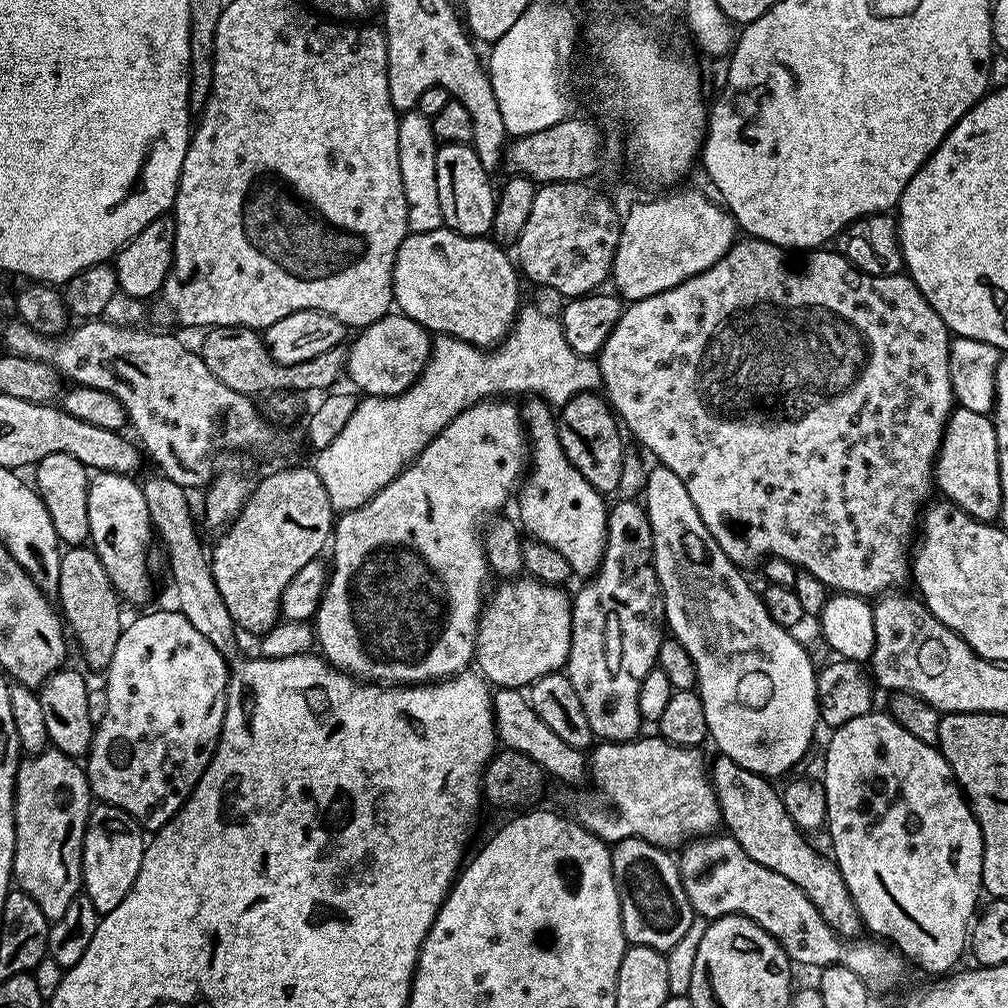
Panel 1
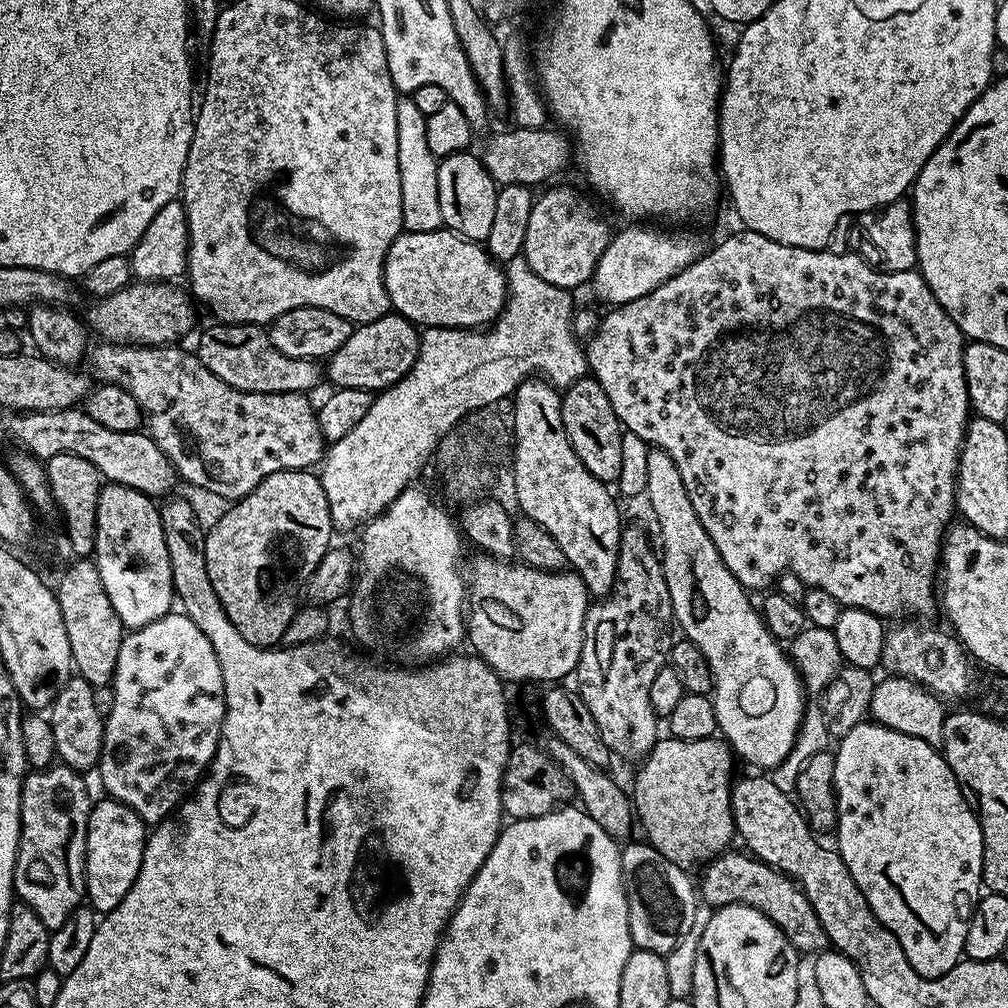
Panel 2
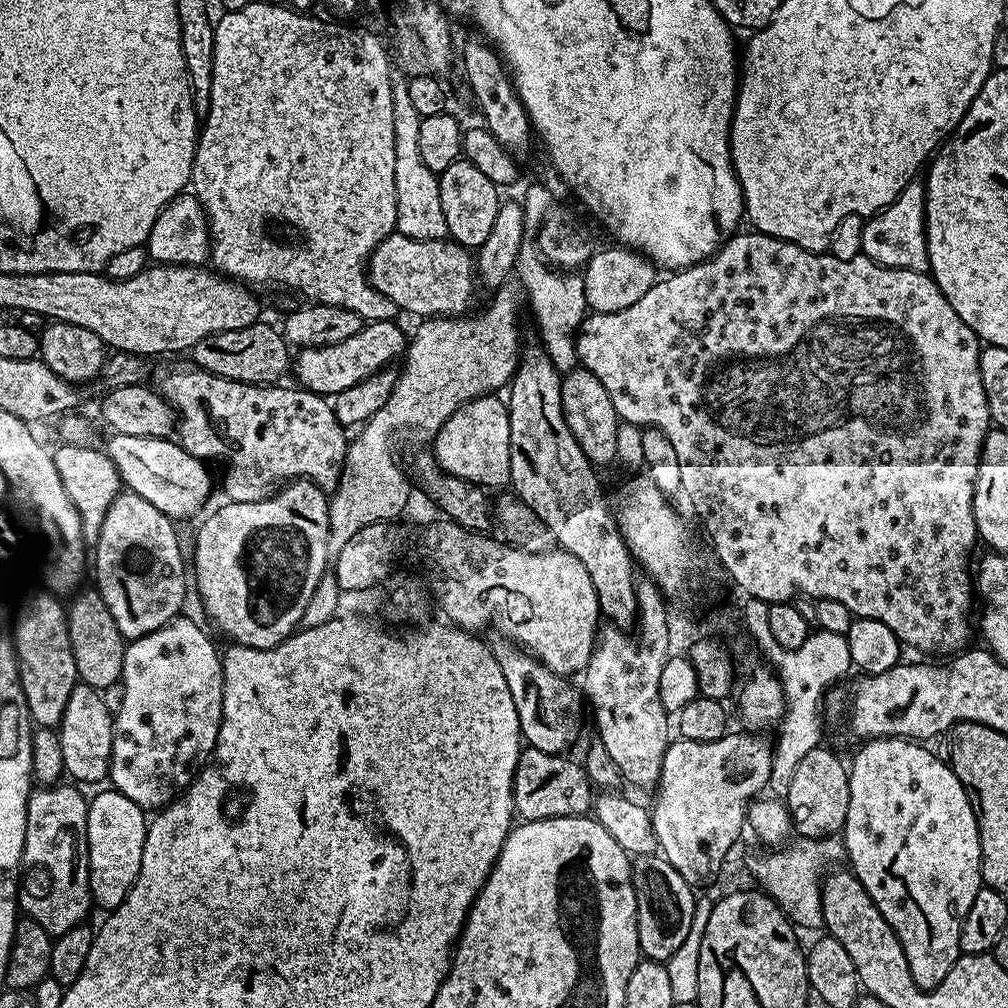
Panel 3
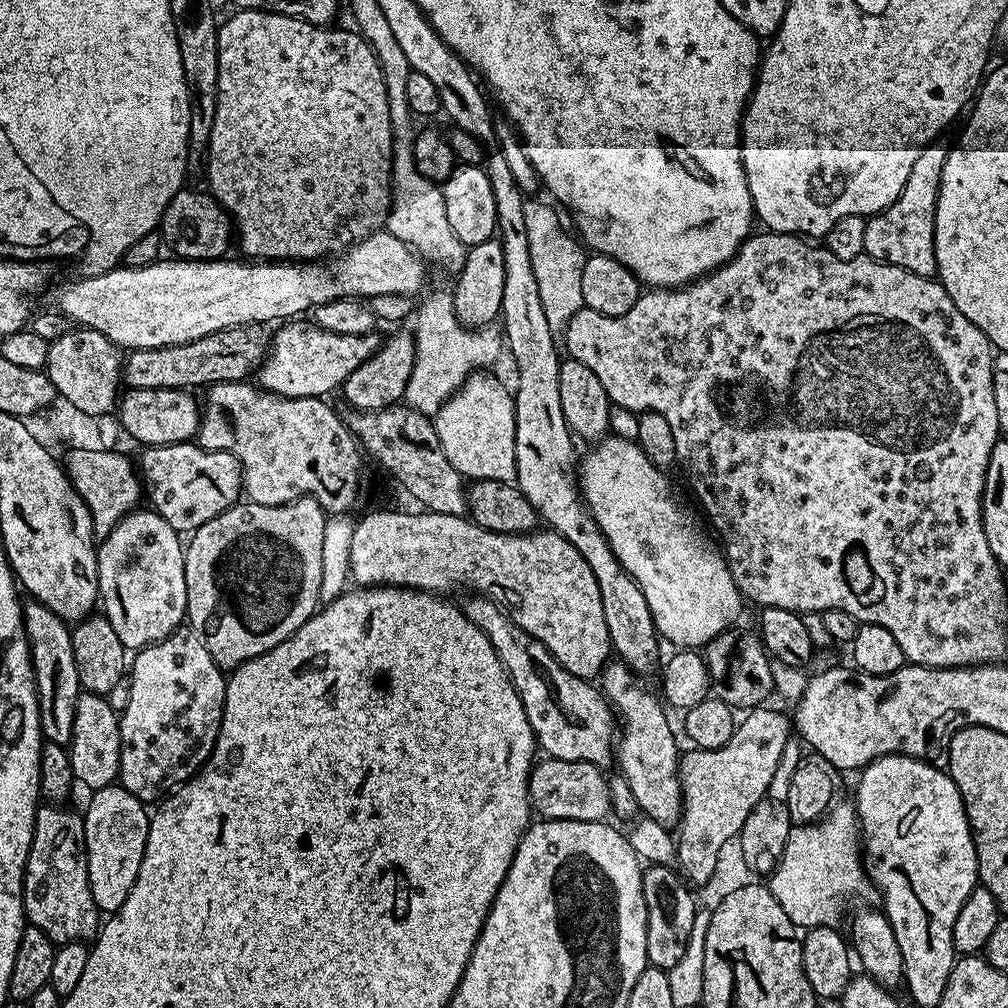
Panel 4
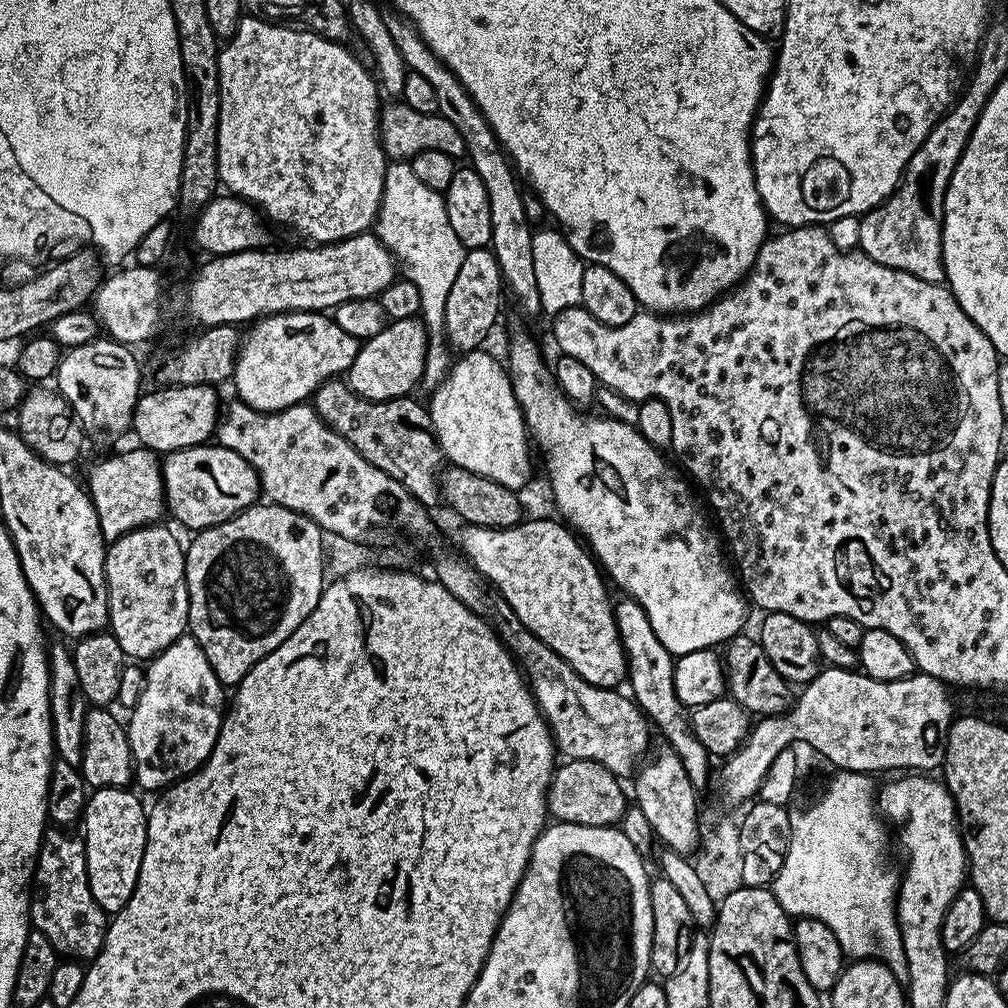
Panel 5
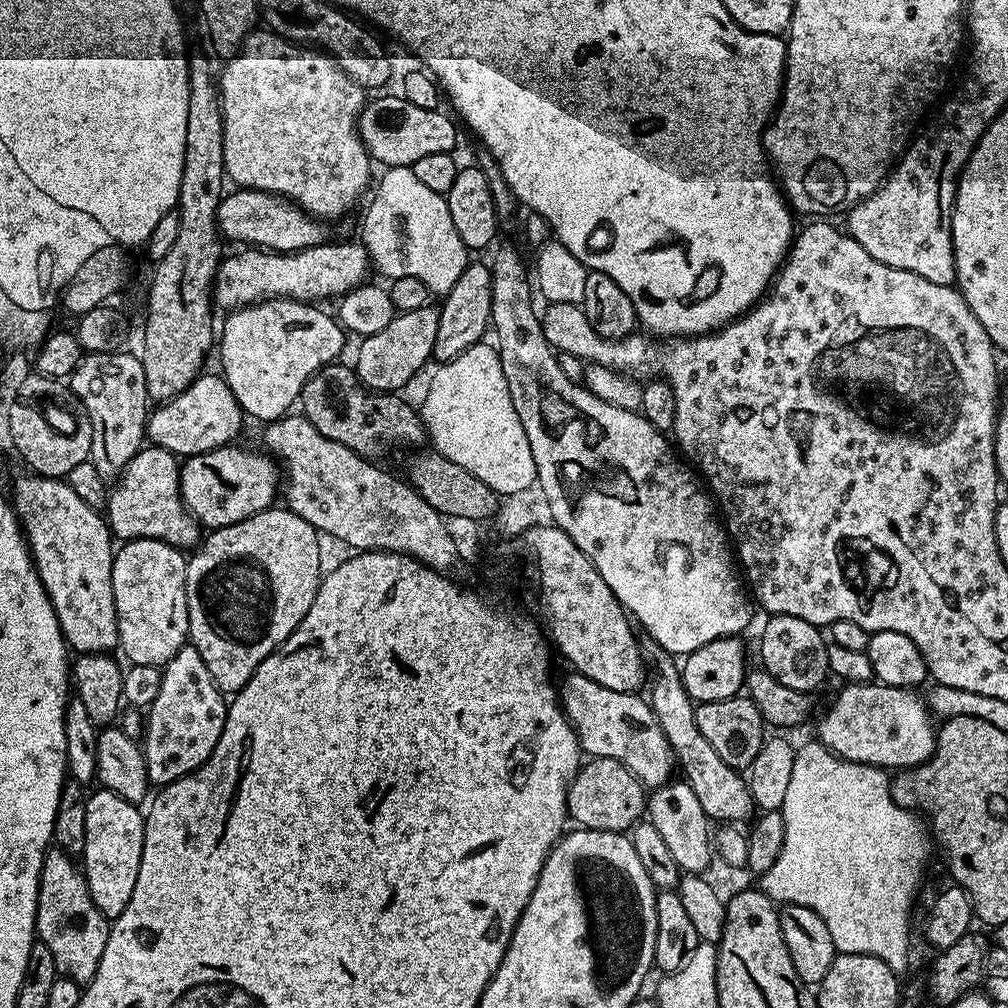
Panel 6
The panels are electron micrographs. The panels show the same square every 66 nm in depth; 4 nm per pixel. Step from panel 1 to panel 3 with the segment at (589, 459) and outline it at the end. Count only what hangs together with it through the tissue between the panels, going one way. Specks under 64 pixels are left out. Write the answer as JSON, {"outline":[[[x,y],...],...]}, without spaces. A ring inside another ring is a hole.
{"outline":[[[577,366],[565,373],[561,377],[560,385],[563,417],[566,418],[566,424],[574,434],[575,441],[582,447],[582,452],[594,466],[602,468],[610,462],[613,463],[617,454],[617,426],[620,419],[606,386],[583,366]]]}

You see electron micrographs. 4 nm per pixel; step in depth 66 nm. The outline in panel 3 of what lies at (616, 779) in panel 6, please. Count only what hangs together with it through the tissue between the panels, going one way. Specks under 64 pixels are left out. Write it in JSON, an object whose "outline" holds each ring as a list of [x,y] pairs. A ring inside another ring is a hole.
{"outline":[[[525,747],[518,758],[518,766],[514,770],[514,786],[512,787],[512,807],[521,821],[545,820],[555,816],[583,816],[593,811],[594,785],[583,763],[567,760],[567,755],[543,752],[537,748]]]}

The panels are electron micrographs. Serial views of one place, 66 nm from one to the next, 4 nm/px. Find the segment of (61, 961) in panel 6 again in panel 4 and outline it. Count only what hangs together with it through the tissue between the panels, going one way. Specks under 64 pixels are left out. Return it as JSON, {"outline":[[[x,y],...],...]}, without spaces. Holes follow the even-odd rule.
{"outline":[[[45,803],[37,807],[34,822],[34,838],[30,842],[30,854],[24,867],[24,914],[27,923],[38,926],[46,938],[61,946],[76,941],[88,942],[99,933],[102,927],[102,913],[96,907],[90,894],[88,881],[88,852],[84,849],[86,834],[84,833],[84,817],[78,811],[71,812],[68,806],[57,806]]]}

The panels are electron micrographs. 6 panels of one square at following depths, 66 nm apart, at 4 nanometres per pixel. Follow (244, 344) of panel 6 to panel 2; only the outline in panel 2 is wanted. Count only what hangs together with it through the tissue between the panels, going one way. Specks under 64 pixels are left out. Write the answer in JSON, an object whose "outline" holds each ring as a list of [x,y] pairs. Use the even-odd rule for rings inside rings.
{"outline":[[[389,314],[378,318],[369,324],[361,324],[353,327],[350,338],[342,342],[342,346],[326,360],[326,376],[332,379],[337,389],[361,388],[368,392],[375,393],[396,384],[403,376],[409,375],[417,367],[416,359],[420,353],[420,332],[417,325],[411,320],[399,314]]]}

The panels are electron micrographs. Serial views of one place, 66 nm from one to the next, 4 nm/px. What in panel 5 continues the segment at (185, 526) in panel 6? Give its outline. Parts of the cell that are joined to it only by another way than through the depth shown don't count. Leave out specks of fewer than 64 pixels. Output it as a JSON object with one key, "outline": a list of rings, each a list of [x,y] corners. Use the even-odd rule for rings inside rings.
{"outline":[[[135,446],[129,452],[120,452],[117,456],[110,456],[106,460],[100,460],[92,469],[88,472],[88,480],[86,479],[86,491],[92,498],[92,505],[94,510],[98,514],[98,526],[102,530],[102,538],[106,542],[117,540],[122,534],[132,532],[136,528],[145,528],[148,524],[155,524],[161,519],[160,515],[165,515],[166,505],[164,503],[164,470],[162,467],[162,460],[157,453],[150,451],[148,448],[143,446]]]}

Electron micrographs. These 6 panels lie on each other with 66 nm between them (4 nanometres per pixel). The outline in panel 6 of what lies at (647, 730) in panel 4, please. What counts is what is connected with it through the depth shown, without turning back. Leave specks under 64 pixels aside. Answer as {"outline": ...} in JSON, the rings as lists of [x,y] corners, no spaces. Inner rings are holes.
{"outline":[[[676,783],[663,784],[647,797],[646,816],[655,829],[662,834],[662,839],[666,842],[671,857],[680,867],[681,873],[704,874],[709,871],[710,863],[714,858],[714,846],[710,841],[710,832],[708,836],[710,821],[707,814],[702,810],[701,804],[698,803],[698,797],[694,795],[694,790],[690,790],[688,783]]]}

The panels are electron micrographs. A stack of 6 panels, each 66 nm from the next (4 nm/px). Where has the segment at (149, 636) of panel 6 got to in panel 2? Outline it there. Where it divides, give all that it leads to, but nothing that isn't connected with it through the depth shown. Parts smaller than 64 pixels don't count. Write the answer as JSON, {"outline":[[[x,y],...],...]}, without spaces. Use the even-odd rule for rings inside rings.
{"outline":[[[108,482],[101,487],[98,506],[96,507],[94,559],[98,566],[98,574],[102,574],[102,586],[106,586],[110,606],[114,606],[114,614],[118,614],[118,618],[124,623],[125,629],[141,628],[158,618],[162,618],[167,612],[173,611],[174,593],[172,590],[170,553],[166,550],[166,538],[162,534],[160,510],[153,497],[125,484]]]}

